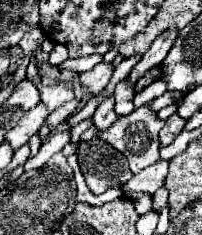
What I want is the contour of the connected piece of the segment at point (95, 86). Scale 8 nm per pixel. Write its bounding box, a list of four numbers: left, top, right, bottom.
[80,62,114,94]

